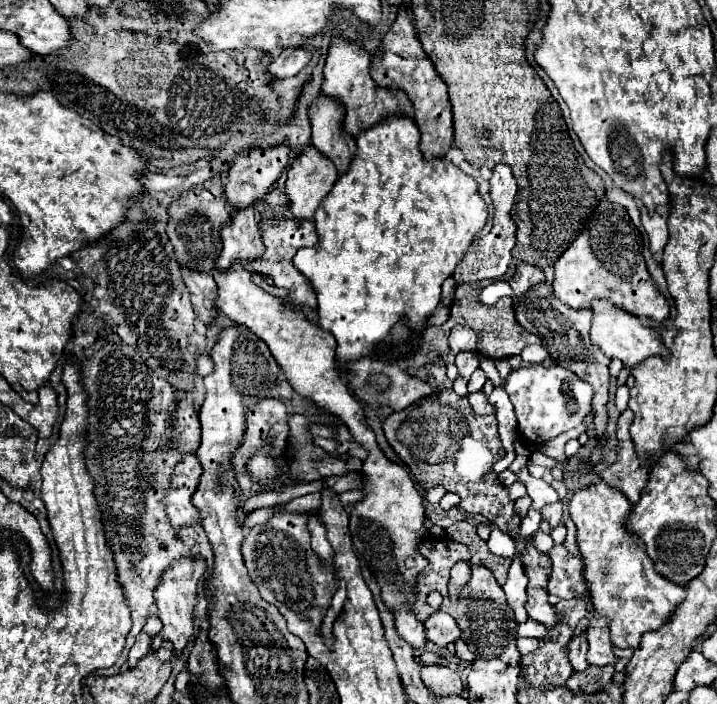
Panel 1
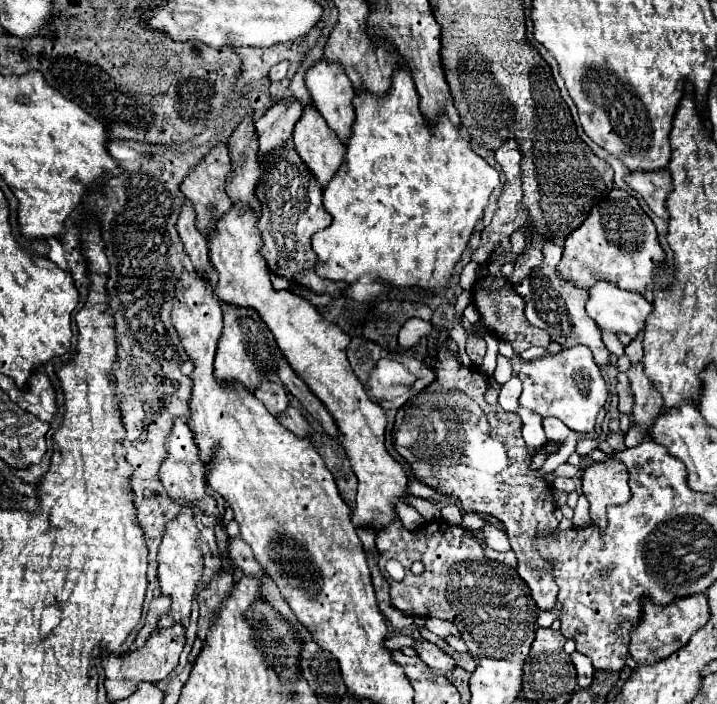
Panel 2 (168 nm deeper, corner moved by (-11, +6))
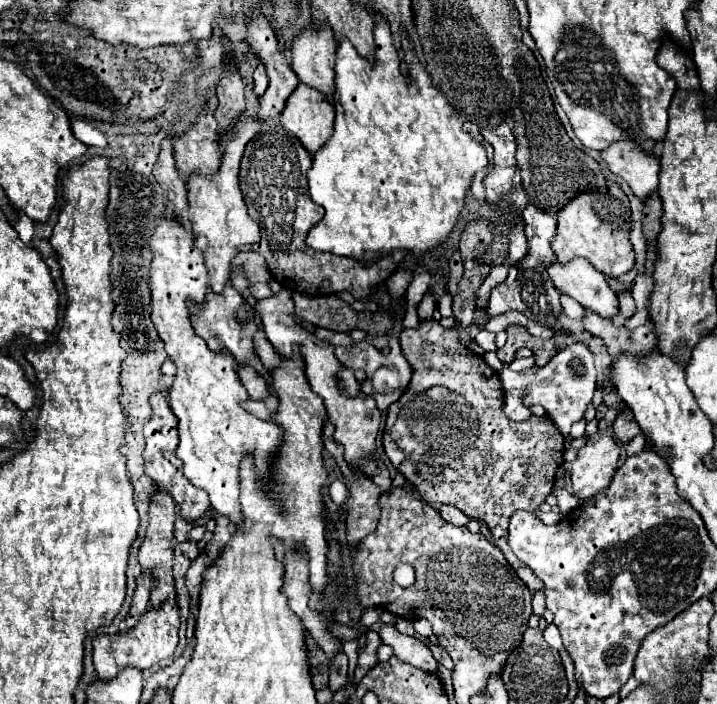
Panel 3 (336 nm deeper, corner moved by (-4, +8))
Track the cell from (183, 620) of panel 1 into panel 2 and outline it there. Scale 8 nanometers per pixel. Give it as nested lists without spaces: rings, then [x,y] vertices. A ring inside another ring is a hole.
[[[183,506],[181,512],[173,518],[173,522],[167,522],[165,534],[163,534],[163,540],[159,546],[159,554],[157,554],[159,588],[165,596],[171,598],[169,616],[173,618],[173,622],[181,622],[183,626],[187,626],[187,622],[189,622],[193,592],[203,574],[203,556],[197,550],[197,538],[199,538],[199,530],[195,526],[193,512],[189,506]]]

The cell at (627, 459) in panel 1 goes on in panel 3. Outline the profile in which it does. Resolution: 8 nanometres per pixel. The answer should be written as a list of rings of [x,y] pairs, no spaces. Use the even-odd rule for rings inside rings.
[[[586,312],[586,320],[584,320],[584,328],[592,334],[598,336],[606,342],[608,346],[608,354],[614,358],[622,354],[636,354],[636,356],[646,356],[652,352],[658,342],[656,333],[653,330],[652,324],[646,324],[636,328],[636,330],[626,330],[626,328],[616,328],[612,324],[612,320],[604,320],[594,312]]]

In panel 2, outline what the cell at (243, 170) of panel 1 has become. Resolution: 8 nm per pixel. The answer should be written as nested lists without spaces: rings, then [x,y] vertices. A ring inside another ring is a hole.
[[[287,98],[273,104],[257,122],[257,136],[259,136],[259,158],[271,152],[273,148],[285,144],[293,134],[295,122],[301,118],[303,104],[297,98]]]

